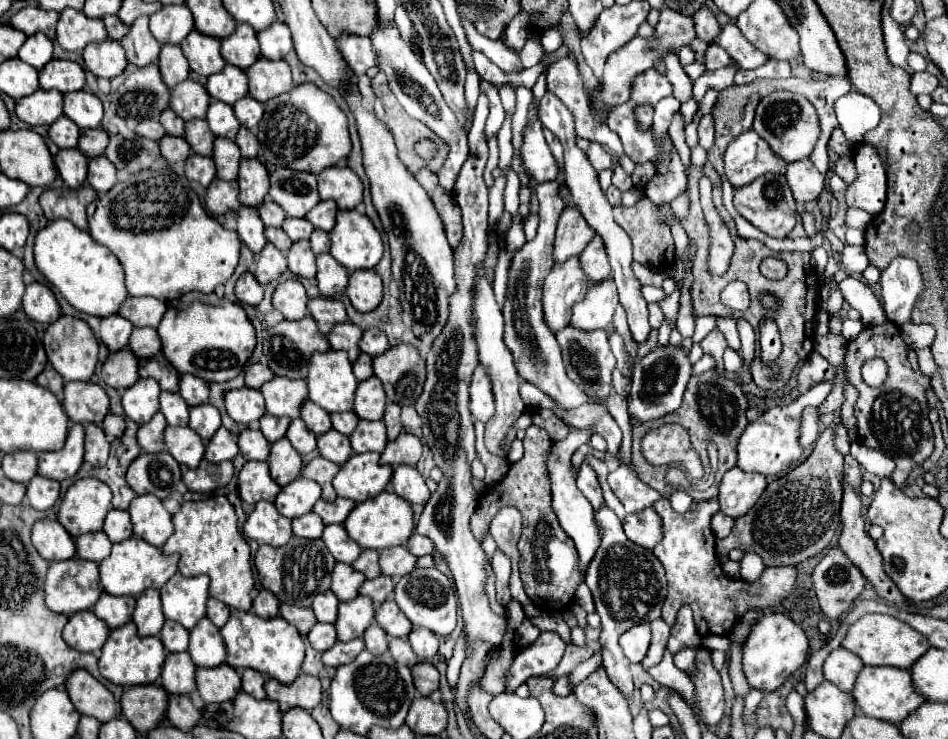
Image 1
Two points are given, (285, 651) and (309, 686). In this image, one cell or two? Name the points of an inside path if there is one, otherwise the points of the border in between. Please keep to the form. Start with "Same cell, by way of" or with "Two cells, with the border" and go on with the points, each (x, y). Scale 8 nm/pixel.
Two cells, with the border (267, 678), (277, 679), (278, 681), (280, 681), (280, 683), (283, 683), (284, 685), (291, 685), (303, 672)

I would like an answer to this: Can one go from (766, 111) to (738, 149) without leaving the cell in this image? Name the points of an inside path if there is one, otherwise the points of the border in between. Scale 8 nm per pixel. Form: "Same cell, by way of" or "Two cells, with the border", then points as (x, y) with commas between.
Two cells, with the border (753, 128), (762, 139), (768, 142), (772, 151), (778, 157), (782, 157), (788, 164)

